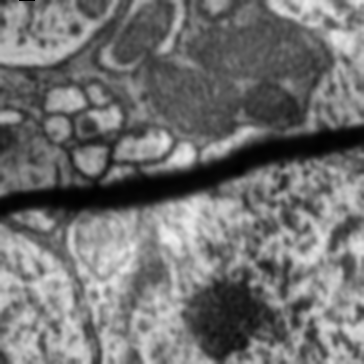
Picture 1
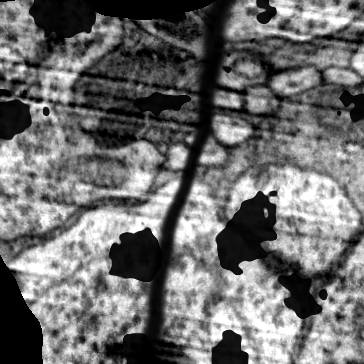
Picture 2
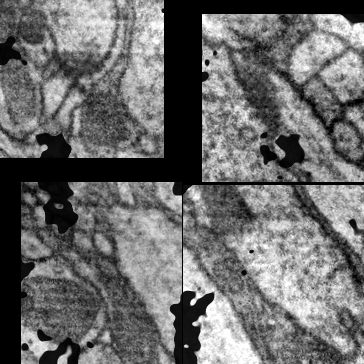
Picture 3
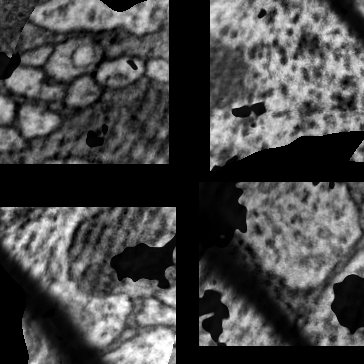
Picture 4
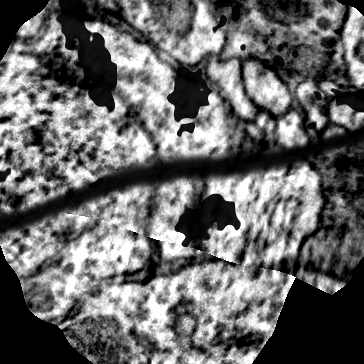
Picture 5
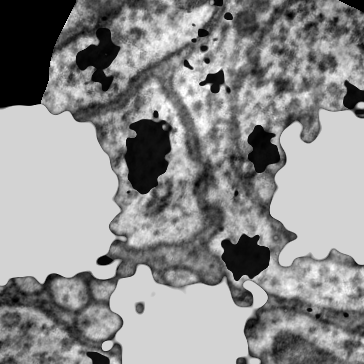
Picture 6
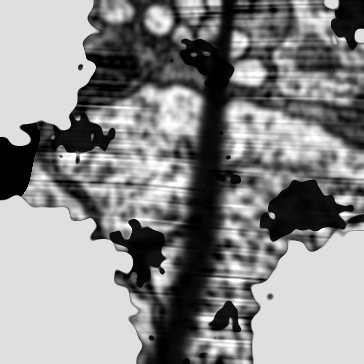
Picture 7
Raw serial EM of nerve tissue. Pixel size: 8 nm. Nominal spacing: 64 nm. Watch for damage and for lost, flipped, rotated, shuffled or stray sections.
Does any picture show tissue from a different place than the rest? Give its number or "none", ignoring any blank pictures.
3

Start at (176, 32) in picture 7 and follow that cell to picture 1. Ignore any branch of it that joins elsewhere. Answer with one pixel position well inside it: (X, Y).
(59, 127)

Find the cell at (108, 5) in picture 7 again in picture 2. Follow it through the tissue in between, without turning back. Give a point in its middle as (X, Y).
(340, 76)

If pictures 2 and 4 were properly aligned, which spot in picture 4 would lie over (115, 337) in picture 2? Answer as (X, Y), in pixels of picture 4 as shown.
(315, 29)

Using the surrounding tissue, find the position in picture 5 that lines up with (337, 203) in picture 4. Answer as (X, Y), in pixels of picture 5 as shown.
(302, 208)

